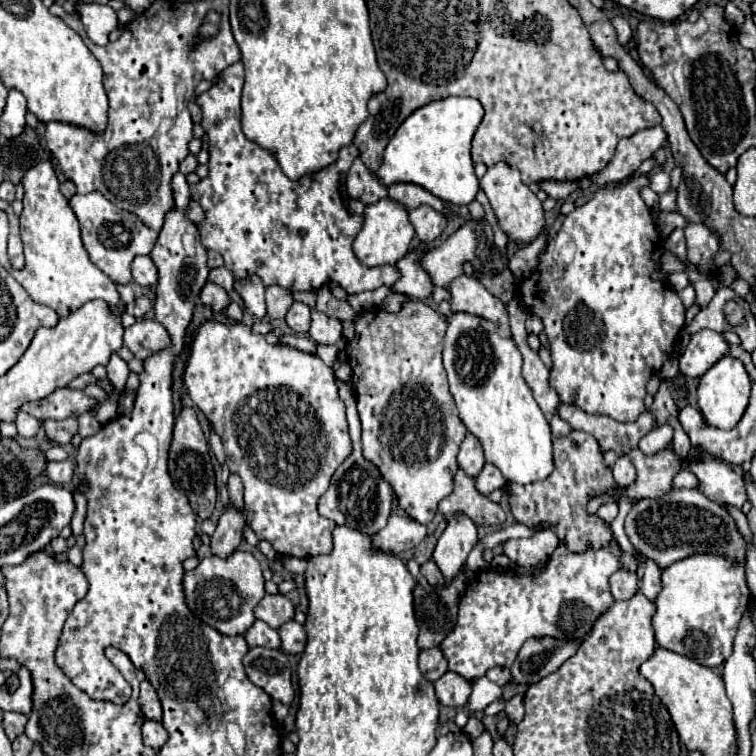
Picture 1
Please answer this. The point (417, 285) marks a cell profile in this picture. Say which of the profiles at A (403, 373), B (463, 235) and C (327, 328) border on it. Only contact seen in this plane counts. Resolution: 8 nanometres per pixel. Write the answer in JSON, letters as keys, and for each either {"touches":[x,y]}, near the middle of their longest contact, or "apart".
{"A":{"touches":[417,299]},"B":{"touches":[426,270]},"C":"apart"}

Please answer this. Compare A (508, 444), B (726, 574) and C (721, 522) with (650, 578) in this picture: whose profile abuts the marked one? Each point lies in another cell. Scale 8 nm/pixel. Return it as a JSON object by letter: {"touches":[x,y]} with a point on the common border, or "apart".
{"A":"apart","B":{"touches":[661,586]},"C":{"touches":[654,562]}}

